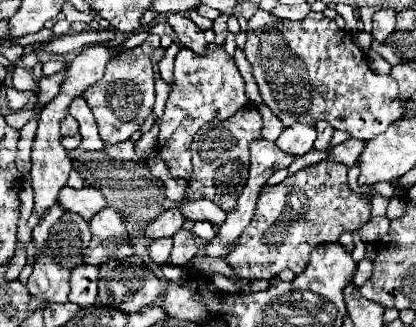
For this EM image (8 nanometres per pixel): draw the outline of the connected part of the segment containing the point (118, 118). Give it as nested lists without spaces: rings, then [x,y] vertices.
[[[149,34],[149,38],[141,46],[125,50],[121,56],[113,58],[107,64],[105,78],[83,92],[83,98],[87,100],[95,116],[95,122],[99,126],[99,136],[103,138],[103,142],[117,144],[129,140],[129,136],[137,132],[143,120],[149,116],[155,102],[153,64],[151,64],[151,54],[155,48],[159,48],[159,36]]]

